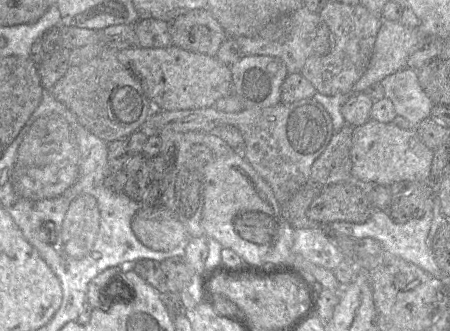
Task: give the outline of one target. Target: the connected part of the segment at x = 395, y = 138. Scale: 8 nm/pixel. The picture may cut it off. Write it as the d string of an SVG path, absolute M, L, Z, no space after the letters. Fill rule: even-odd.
M371 118L365 124L353 128L350 155L352 180L390 186L399 181L427 182L434 151L421 141L415 128L404 130L393 122L382 123Z

